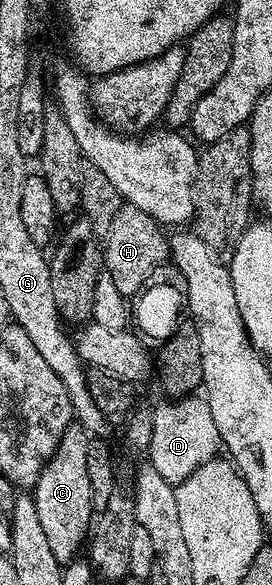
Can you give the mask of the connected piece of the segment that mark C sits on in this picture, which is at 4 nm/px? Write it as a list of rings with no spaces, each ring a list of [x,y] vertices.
[[[73,424],[62,436],[54,456],[42,468],[34,487],[34,497],[38,508],[38,521],[46,532],[46,541],[54,556],[62,564],[67,564],[85,549],[88,535],[94,521],[94,511],[90,500],[90,475],[86,469],[86,448],[90,435],[83,426]]]

